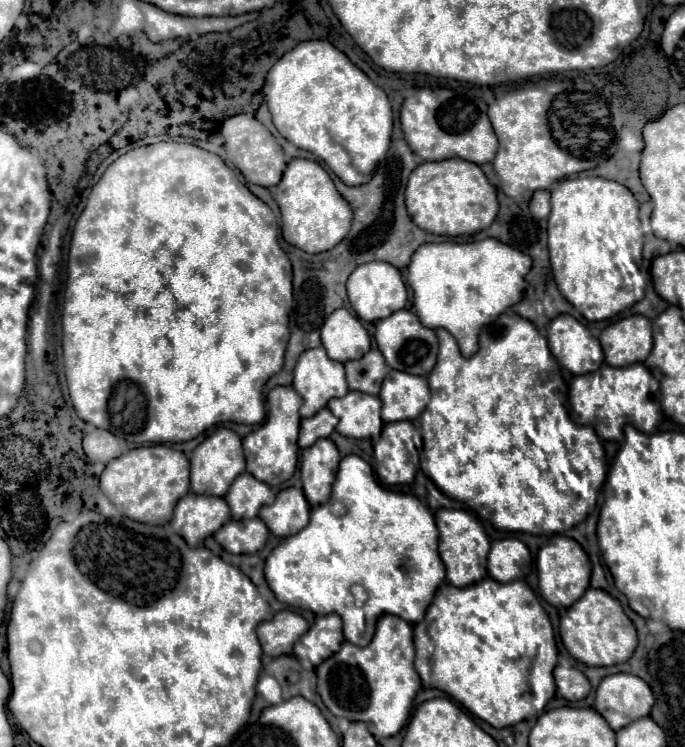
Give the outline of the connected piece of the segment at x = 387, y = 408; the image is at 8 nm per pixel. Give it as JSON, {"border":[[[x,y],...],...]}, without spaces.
{"border":[[[390,370],[382,384],[380,400],[384,422],[414,420],[428,406],[430,400],[428,380],[408,372]]]}

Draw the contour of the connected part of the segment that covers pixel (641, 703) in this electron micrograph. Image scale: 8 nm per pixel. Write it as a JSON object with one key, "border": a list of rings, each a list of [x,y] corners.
{"border":[[[634,674],[606,676],[598,690],[594,708],[608,720],[612,730],[620,730],[650,714],[654,696],[650,686]]]}

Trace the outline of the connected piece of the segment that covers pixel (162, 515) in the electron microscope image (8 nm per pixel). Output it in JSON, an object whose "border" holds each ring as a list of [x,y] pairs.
{"border":[[[142,446],[128,450],[108,462],[100,476],[100,490],[110,498],[122,516],[144,524],[166,524],[172,518],[176,500],[190,490],[190,464],[184,452],[170,446]]]}

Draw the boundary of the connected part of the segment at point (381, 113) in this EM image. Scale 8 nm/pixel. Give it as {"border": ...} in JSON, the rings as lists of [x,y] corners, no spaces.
{"border":[[[310,40],[310,42],[304,42],[304,44],[298,44],[296,48],[292,48],[292,52],[286,52],[268,72],[266,76],[266,82],[264,82],[264,96],[266,96],[266,102],[268,102],[268,108],[270,108],[270,114],[272,114],[272,120],[274,120],[274,126],[278,128],[278,132],[288,140],[292,142],[294,146],[302,148],[302,150],[308,150],[312,152],[316,158],[324,160],[328,164],[328,168],[348,186],[358,186],[358,184],[364,184],[372,178],[374,170],[379,164],[383,163],[386,159],[386,154],[390,146],[390,136],[392,136],[392,108],[390,108],[390,100],[388,96],[384,94],[382,88],[378,88],[376,84],[370,82],[370,78],[360,70],[356,68],[346,54],[342,54],[340,50],[336,50],[330,42],[326,40]]]}

